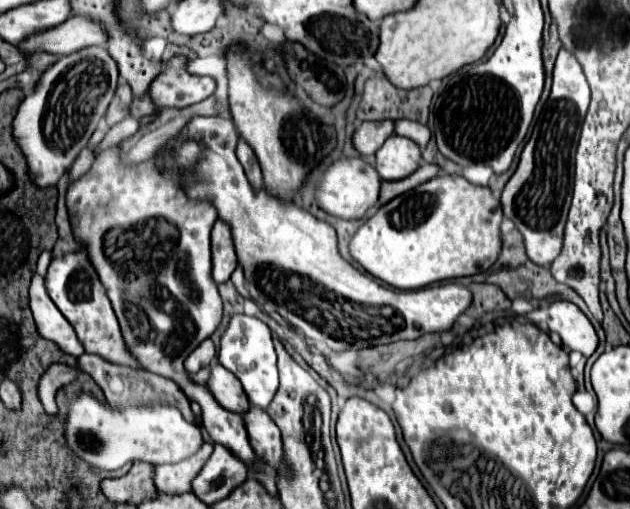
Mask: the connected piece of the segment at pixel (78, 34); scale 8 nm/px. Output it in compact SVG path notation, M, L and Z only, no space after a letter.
M72 16L56 30L48 30L48 34L36 34L36 38L28 38L18 48L22 52L50 52L50 54L72 54L88 46L106 44L106 34L102 26L94 24L88 18Z

